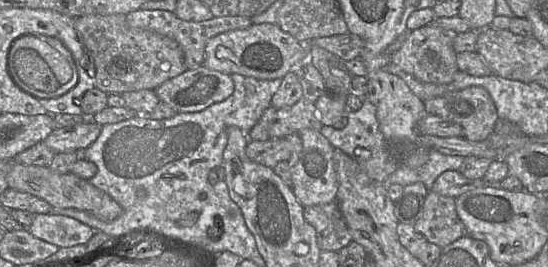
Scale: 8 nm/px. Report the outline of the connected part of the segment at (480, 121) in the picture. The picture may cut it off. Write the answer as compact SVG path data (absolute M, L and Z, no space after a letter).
M481 86L448 90L423 102L428 114L458 123L462 127L463 137L469 141L487 139L498 121L495 103Z

